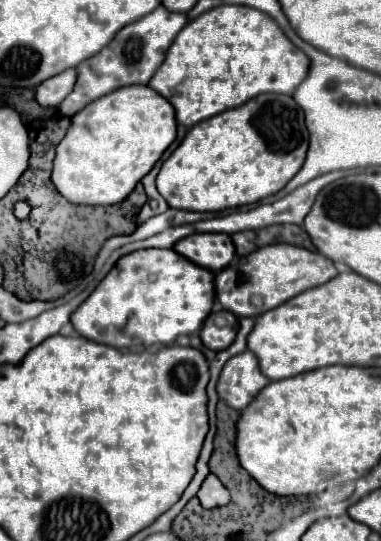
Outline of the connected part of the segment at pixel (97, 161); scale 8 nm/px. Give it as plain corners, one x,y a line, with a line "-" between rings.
147,84
117,88
69,120
71,126
57,146
51,181
73,204
107,206
125,200
177,136
175,108

